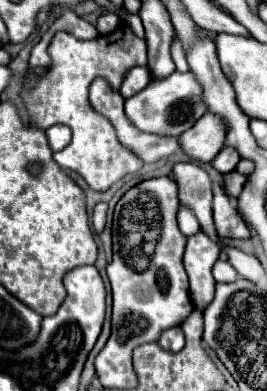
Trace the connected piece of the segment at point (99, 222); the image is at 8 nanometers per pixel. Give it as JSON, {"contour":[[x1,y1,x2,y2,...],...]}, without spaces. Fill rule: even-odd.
{"contour":[[98,203,94,207,94,213,92,213,92,225,94,225,94,231,96,233,102,233,106,225,108,205,106,203]]}

